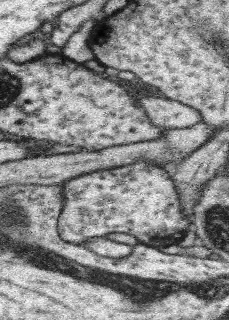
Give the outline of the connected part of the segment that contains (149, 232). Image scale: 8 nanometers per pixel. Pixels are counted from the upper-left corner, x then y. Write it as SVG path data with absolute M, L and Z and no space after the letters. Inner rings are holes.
M139 161L94 171L62 185L61 211L56 221L58 236L67 243L83 245L89 238L122 233L152 248L175 244L192 226L182 214L171 175L163 168Z

